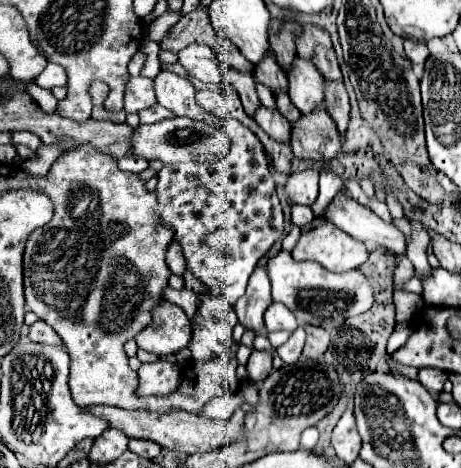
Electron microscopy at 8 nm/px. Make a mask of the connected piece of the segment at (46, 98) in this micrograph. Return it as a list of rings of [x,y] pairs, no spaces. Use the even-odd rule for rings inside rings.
[[[29,82],[27,84],[29,86],[29,94],[35,98],[35,102],[43,108],[44,112],[47,114],[51,114],[51,112],[55,112],[55,108],[57,108],[57,98],[51,94],[51,90],[45,90],[45,88],[39,88],[37,84],[33,84],[33,82]]]

